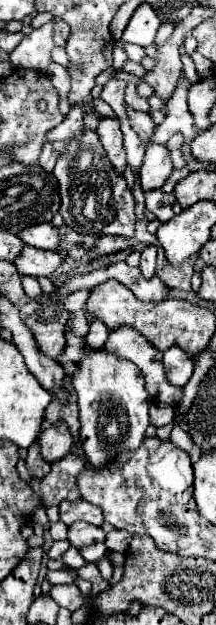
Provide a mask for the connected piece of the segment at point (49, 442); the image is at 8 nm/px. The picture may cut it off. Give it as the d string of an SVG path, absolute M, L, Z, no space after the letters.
M58 422L58 424L52 424L50 428L46 428L40 434L38 442L40 442L42 458L48 462L54 462L54 460L60 460L72 452L74 438L72 438L66 422Z

